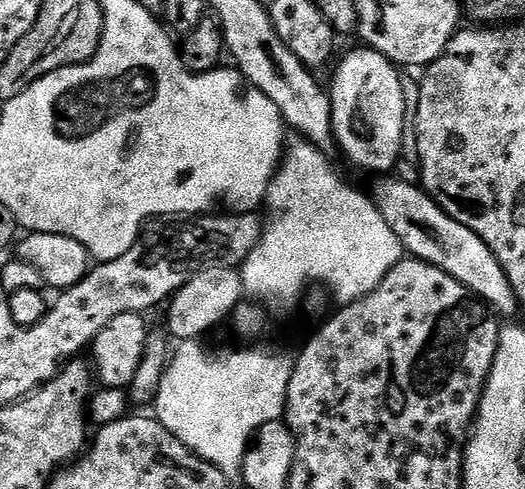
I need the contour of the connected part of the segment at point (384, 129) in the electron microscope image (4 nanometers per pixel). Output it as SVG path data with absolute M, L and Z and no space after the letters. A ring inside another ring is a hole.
M360 46L336 68L336 77L330 84L332 97L332 131L336 134L339 151L348 155L348 160L364 172L388 172L400 156L404 144L404 84L400 81L401 69L387 60L381 52Z

